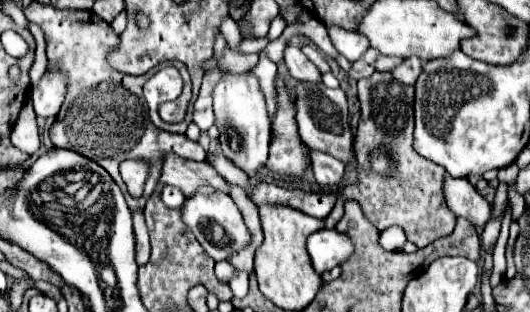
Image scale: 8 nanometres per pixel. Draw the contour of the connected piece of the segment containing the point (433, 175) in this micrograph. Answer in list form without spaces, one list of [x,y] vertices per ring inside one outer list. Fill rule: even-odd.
[[[373,73],[359,83],[359,103],[361,119],[353,143],[357,181],[339,189],[337,203],[329,217],[325,217],[325,229],[333,229],[343,217],[343,203],[353,199],[361,205],[365,217],[377,227],[385,229],[397,225],[405,231],[407,241],[417,247],[427,247],[429,243],[449,235],[455,229],[455,215],[445,205],[443,181],[445,169],[423,159],[413,149],[413,87],[401,85],[391,77],[391,73]],[[381,149],[389,161],[393,161],[391,175],[379,175],[371,171],[371,157]]]

